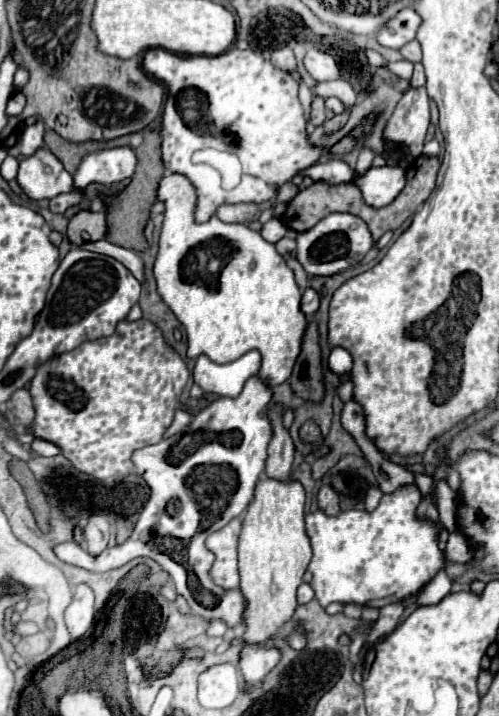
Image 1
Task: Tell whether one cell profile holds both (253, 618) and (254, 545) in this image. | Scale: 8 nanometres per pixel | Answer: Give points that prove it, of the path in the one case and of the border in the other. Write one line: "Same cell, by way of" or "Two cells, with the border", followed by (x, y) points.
Same cell, by way of (267, 583)

